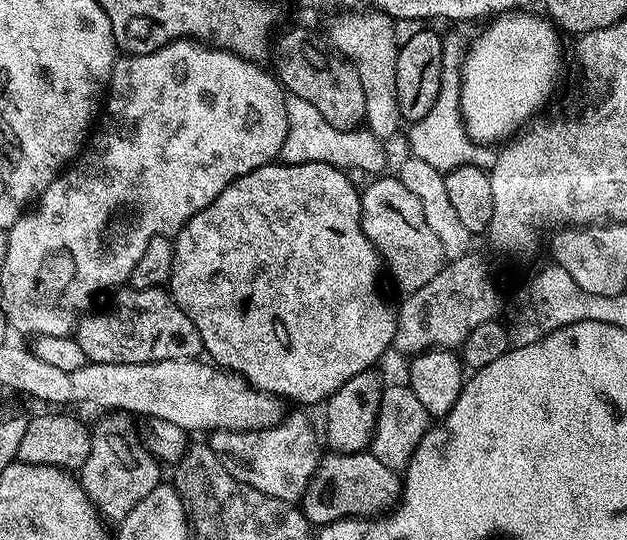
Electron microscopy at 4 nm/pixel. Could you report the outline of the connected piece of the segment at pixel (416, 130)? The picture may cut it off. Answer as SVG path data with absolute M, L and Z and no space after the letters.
M443 35L443 76L437 101L433 101L433 109L421 117L421 121L410 124L411 132L407 135L410 154L421 157L433 169L444 173L461 165L473 165L489 169L495 163L496 152L490 146L471 138L463 126L463 114L459 111L459 77L461 74L461 56L465 51L465 39L459 35Z

